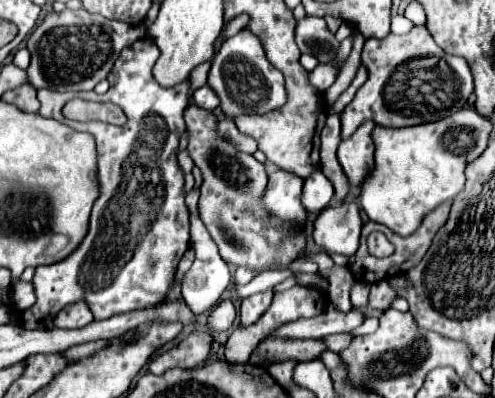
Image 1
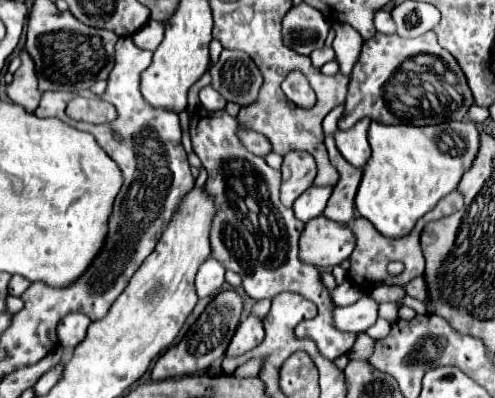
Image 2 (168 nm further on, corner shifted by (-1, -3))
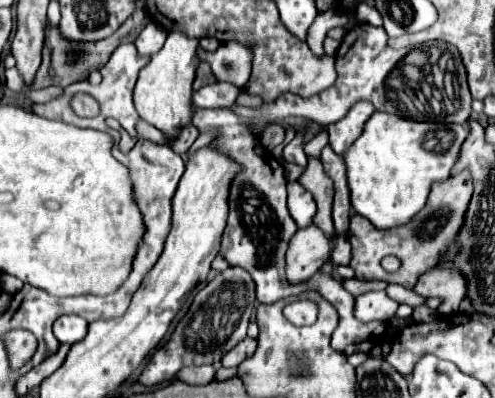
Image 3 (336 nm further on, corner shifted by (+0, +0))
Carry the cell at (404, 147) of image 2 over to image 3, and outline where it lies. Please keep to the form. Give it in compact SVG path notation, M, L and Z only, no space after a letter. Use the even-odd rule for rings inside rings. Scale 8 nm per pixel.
M375 111L357 143L343 153L353 209L381 229L407 223L425 205L431 183L449 177L467 133L467 125L419 123Z

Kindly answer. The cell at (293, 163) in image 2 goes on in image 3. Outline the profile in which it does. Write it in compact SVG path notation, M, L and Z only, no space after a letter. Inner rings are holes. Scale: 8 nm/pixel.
M303 129L297 133L297 137L285 145L283 149L283 157L285 161L291 161L291 163L299 163L301 167L307 165L307 155L303 153L303 145L305 145L305 133Z

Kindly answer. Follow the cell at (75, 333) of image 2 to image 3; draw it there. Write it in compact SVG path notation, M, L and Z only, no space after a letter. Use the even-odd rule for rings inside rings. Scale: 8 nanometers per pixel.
M65 315L53 323L53 333L59 343L77 343L87 335L87 321L83 317Z

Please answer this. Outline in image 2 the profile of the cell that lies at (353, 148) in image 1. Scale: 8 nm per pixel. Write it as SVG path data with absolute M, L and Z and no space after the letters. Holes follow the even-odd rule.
M362 118L350 130L344 130L344 132L338 130L334 134L340 154L346 158L346 162L350 162L356 168L364 168L366 162L370 160L370 144L366 140L368 124L370 124L370 118Z

